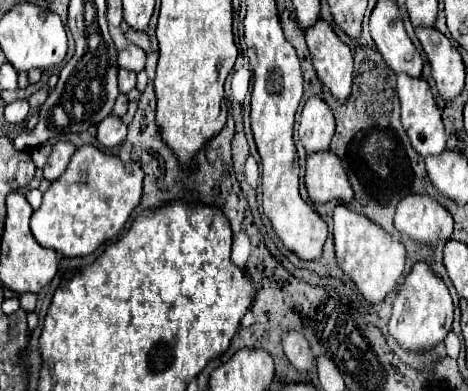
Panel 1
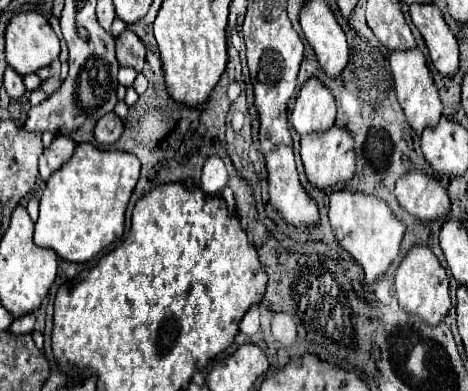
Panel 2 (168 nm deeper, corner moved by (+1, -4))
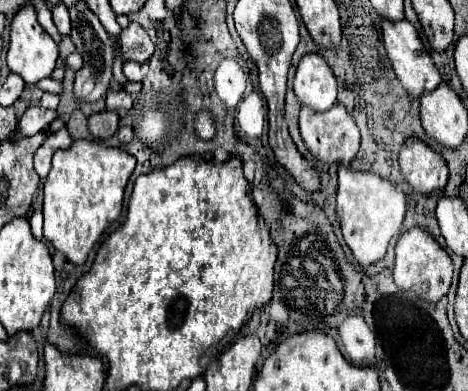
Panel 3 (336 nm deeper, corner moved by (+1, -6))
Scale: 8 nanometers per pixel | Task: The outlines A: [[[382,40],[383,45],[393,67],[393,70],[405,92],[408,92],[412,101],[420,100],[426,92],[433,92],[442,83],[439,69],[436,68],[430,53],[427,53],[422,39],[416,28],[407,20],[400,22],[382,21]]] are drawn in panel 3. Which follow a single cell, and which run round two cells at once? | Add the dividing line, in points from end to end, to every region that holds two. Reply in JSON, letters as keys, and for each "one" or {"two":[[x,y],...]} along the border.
{"A":"one"}

